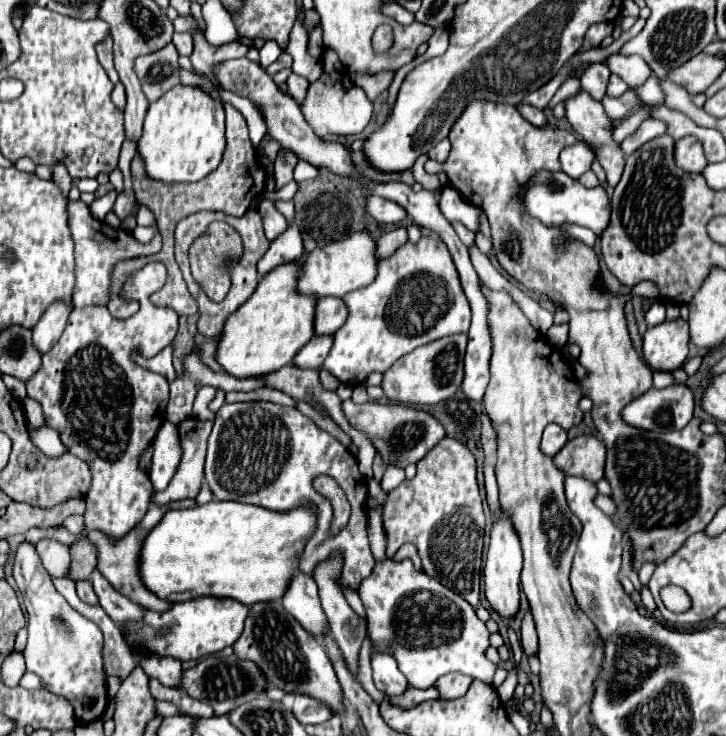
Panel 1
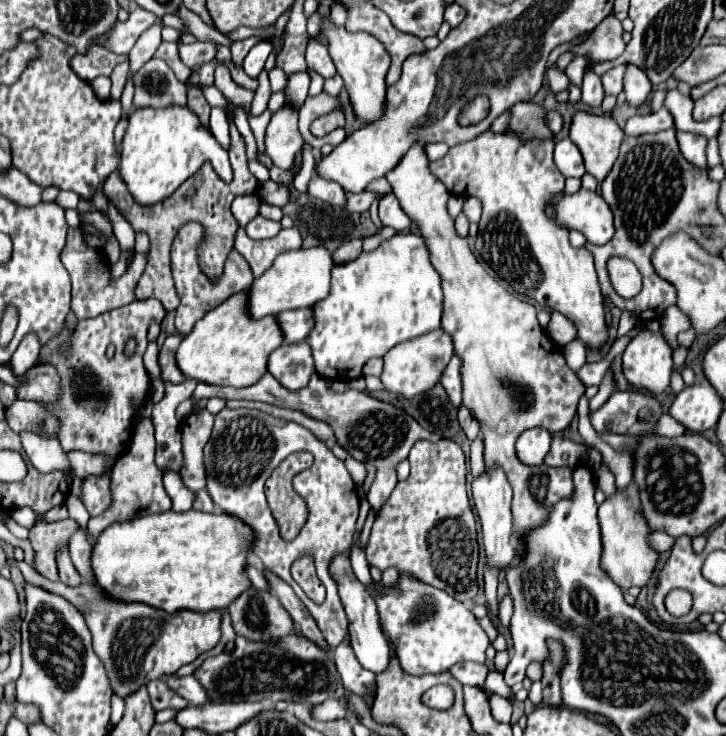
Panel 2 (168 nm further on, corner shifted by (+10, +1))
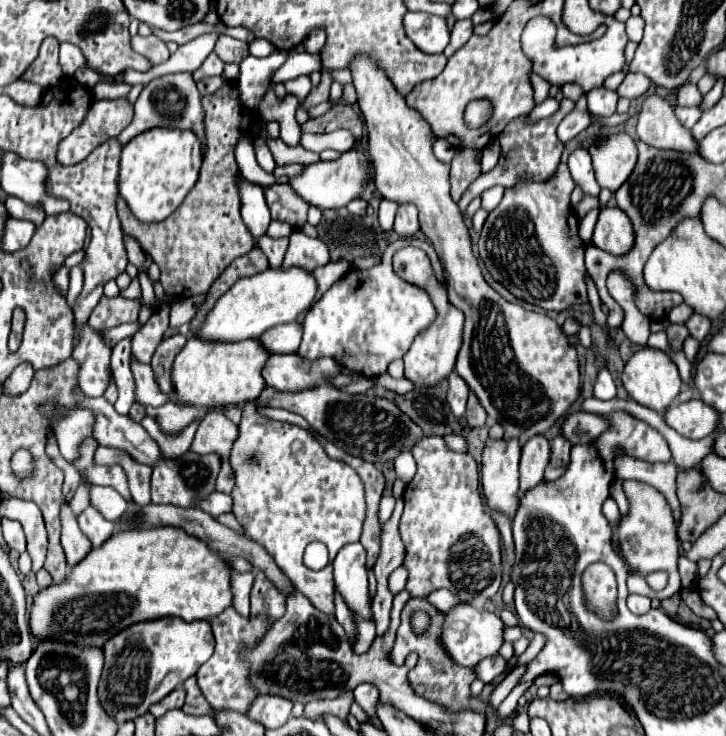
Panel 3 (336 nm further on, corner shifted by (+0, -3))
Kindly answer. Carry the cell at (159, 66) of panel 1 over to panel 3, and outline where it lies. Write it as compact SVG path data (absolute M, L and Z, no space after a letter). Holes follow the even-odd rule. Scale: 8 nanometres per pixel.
M167 74L163 78L155 78L153 82L147 84L147 88L143 88L143 92L139 94L137 102L135 102L135 118L133 122L119 134L119 142L127 144L133 136L155 128L155 126L163 126L163 128L187 128L193 130L199 140L203 142L203 108L201 108L201 96L197 92L197 86L193 82L193 78L189 74Z

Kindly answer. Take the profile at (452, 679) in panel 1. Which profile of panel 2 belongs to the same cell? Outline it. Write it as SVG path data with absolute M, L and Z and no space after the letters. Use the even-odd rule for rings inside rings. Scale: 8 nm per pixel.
M455 664L451 668L453 676L457 680L461 680L461 684L469 684L469 686L477 686L477 688L483 688L483 682L487 678L487 666L485 664Z

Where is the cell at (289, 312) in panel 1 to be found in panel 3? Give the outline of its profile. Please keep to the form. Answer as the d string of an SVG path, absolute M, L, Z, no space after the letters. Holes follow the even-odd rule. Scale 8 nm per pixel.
M193 336L177 354L173 364L173 400L179 404L195 406L231 406L253 400L265 388L265 378L261 372L269 356L269 350L263 348L259 340L243 340L239 344L231 344L209 342L199 336Z

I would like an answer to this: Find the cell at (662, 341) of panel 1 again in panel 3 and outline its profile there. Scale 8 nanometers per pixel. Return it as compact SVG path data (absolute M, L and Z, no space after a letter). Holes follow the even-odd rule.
M645 346L639 352L635 352L629 362L625 364L623 370L623 384L625 390L629 392L631 400L655 410L655 412L663 412L679 394L681 390L681 378L679 378L679 370L675 366L675 362L671 360L669 354L665 354L663 350Z

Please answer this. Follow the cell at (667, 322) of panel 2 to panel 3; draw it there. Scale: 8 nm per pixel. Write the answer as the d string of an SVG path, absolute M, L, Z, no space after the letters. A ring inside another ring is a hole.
M687 304L675 306L675 308L669 312L669 320L671 320L673 324L685 324L691 316L693 316L693 310L691 310Z

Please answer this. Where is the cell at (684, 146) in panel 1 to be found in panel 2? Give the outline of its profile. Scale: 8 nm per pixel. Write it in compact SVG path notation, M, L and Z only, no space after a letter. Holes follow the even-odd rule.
M677 132L677 142L679 148L683 152L683 156L699 166L705 168L707 166L707 156L705 156L705 148L707 148L707 138L701 134L693 134L693 132Z

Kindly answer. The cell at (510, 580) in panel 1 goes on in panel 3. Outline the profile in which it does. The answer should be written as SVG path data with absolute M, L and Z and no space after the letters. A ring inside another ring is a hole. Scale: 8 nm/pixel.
M487 440L481 464L483 496L491 510L515 516L519 508L519 456L515 440Z

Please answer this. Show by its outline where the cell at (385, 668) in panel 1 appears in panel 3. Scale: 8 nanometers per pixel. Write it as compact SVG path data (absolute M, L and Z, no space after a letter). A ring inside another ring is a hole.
M359 542L343 546L333 560L333 572L335 572L335 588L339 590L349 610L353 610L363 620L373 622L371 610L373 600L369 594L363 546Z

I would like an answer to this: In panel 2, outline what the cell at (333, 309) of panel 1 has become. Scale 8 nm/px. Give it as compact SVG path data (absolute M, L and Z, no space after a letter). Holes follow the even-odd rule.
M311 308L279 312L275 318L277 318L279 326L281 326L285 342L303 342L307 338L307 334L311 332L311 328L313 328Z

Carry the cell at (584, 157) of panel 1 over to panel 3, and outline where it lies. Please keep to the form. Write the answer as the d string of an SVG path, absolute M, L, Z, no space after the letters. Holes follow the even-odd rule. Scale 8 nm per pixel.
M575 148L571 154L569 154L569 160L567 160L567 166L571 170L571 176L575 180L575 184L585 192L585 194L591 194L591 196L597 196L599 194L599 184L595 180L595 174L593 174L593 166L591 166L591 156L585 148Z

